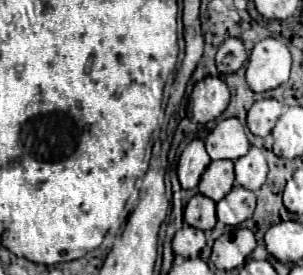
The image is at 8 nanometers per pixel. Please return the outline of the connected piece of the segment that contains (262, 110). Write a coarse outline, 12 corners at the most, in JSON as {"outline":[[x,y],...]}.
{"outline":[[274,98],[254,102],[248,128],[266,138],[272,132],[282,104]]}

